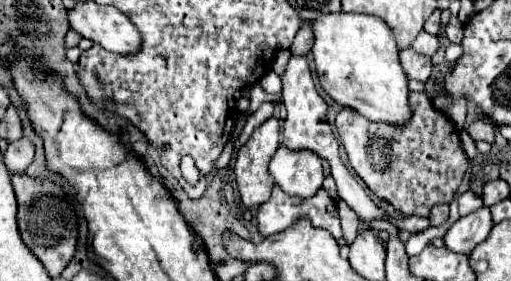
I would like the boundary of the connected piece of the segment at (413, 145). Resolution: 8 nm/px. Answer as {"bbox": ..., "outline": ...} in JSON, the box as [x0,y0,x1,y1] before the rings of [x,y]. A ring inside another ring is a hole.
{"bbox":[335,92,469,216],"outline":[[[413,92],[409,102],[413,118],[405,126],[369,122],[349,108],[337,114],[335,126],[351,168],[375,196],[387,200],[403,216],[427,216],[433,204],[455,198],[469,160],[455,124],[429,102],[427,94]]]}

